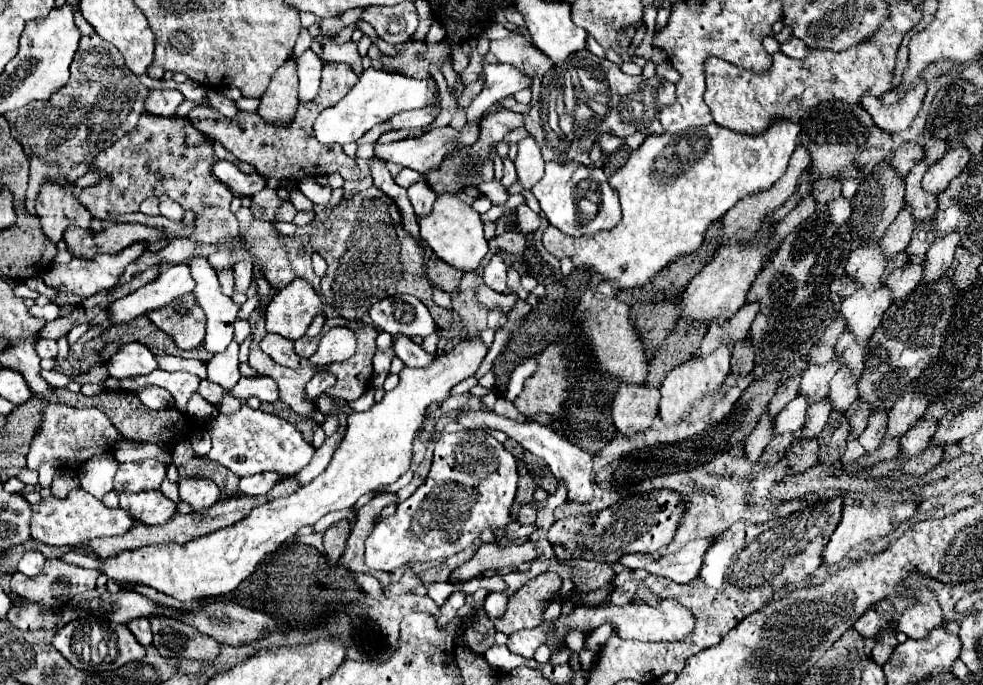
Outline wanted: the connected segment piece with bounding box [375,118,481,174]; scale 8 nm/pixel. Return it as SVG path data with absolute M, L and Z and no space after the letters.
M477 118L475 122L471 124L465 124L461 130L455 130L451 126L443 126L443 128L433 128L431 132L423 134L421 138L407 138L407 140L401 140L401 142L391 142L391 144L375 144L375 156L385 160L385 162L397 162L405 168L411 168L411 170L417 170L421 174L427 174L431 170L439 170L439 164L441 160L457 146L471 146L481 134L481 118Z

